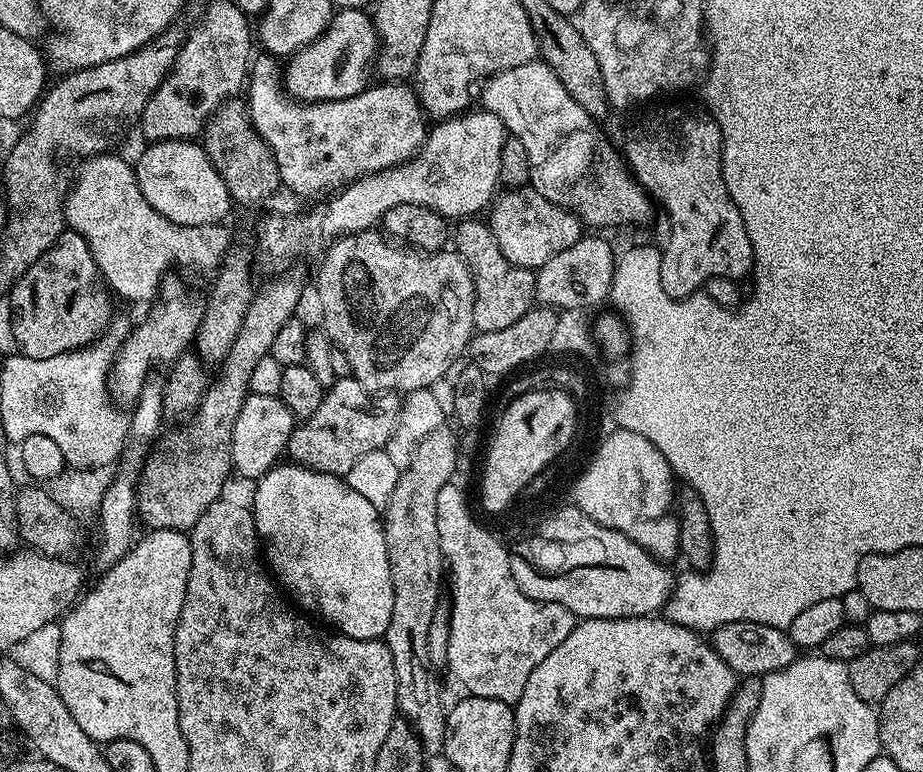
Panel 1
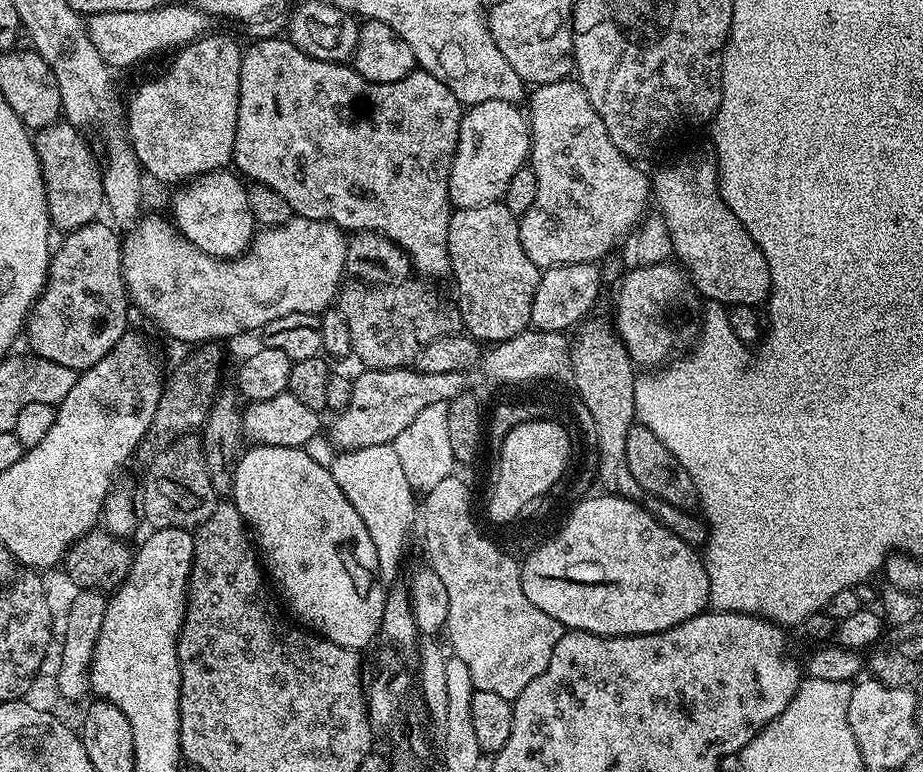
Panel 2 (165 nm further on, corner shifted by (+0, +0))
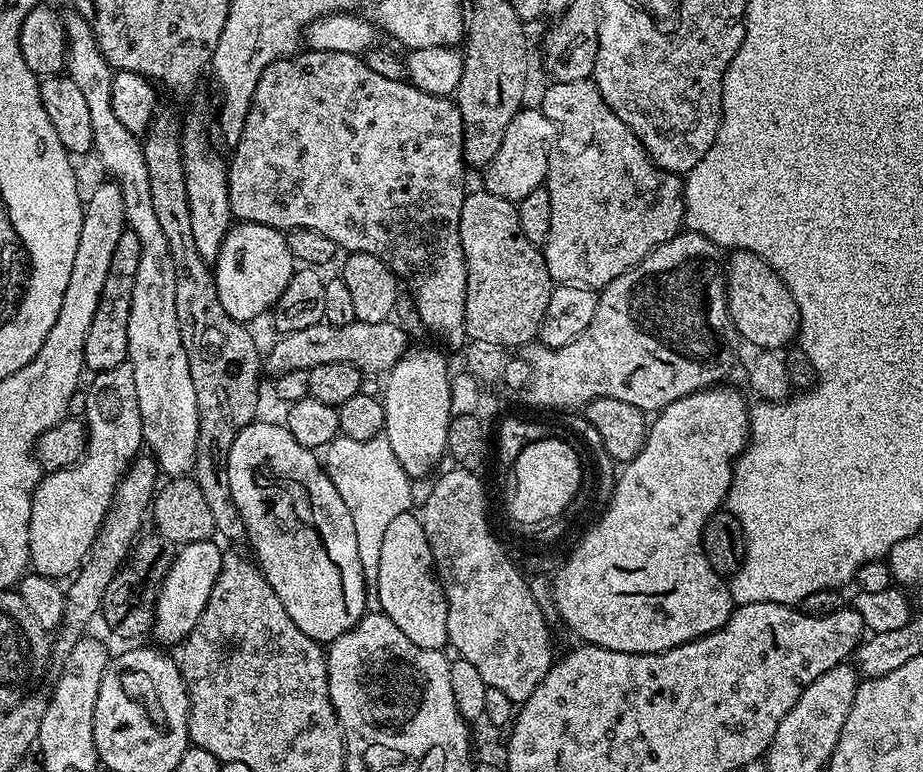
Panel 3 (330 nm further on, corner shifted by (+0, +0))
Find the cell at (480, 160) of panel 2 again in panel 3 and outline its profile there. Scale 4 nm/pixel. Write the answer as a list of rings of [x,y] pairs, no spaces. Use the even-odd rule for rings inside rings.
[[[521,107],[516,116],[506,126],[506,132],[502,138],[502,146],[498,146],[498,154],[483,169],[483,191],[490,194],[498,194],[498,198],[506,198],[513,202],[519,202],[530,194],[530,190],[541,187],[548,179],[548,159],[554,151],[556,133],[555,124],[539,107]]]

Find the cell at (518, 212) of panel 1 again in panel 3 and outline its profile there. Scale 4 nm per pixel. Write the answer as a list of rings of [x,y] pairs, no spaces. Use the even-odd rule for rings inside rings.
[[[591,79],[575,80],[574,82],[562,80],[549,83],[549,85],[544,92],[544,97],[538,101],[540,111],[544,112],[546,118],[550,118],[558,129],[554,151],[548,159],[548,179],[546,181],[546,187],[550,194],[550,234],[546,234],[546,242],[542,245],[546,270],[550,270],[550,278],[556,284],[580,284],[584,288],[599,290],[610,282],[614,282],[614,278],[618,278],[629,272],[634,266],[638,266],[638,262],[642,262],[658,246],[662,246],[662,242],[679,234],[683,225],[680,223],[685,223],[686,220],[684,182],[677,173],[662,170],[654,161],[648,159],[648,152],[642,146],[642,142],[630,130],[630,126],[626,126],[626,122],[622,122],[622,118],[618,118],[618,114],[614,114],[614,110],[610,110],[610,106],[606,106],[598,86]]]

